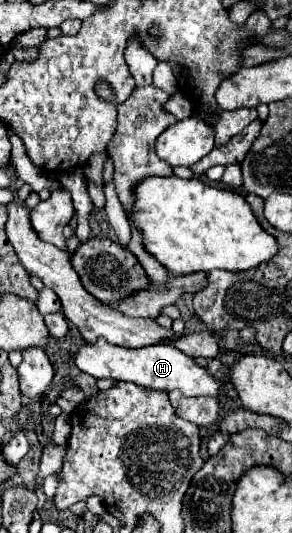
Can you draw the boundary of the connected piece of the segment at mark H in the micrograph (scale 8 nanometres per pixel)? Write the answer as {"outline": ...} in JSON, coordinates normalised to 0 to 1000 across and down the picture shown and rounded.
{"outline":[[[329,636],[329,644],[288,644],[253,666],[253,685],[322,707],[322,711],[390,711],[390,715],[438,715],[479,722],[493,730],[548,730],[589,734],[610,730],[630,745],[747,745],[753,715],[740,715],[699,689],[671,685],[658,670],[623,662],[582,647],[514,647],[486,655],[432,655],[404,647],[377,647],[363,636]]]}

